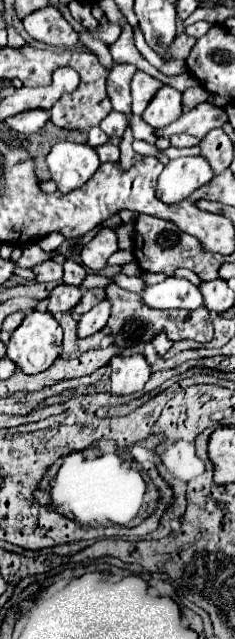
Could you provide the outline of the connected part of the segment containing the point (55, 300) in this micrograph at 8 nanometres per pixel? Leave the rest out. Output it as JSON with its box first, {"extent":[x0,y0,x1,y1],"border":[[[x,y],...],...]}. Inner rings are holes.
{"extent":[47,284,83,314],"border":[[[59,284],[53,292],[51,292],[51,296],[49,296],[49,306],[47,306],[47,310],[51,312],[51,314],[57,314],[57,312],[71,312],[77,304],[79,304],[79,300],[81,300],[81,296],[83,296],[83,292],[79,290],[79,288],[75,288],[75,286],[67,286],[67,284]]]}

